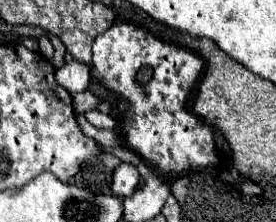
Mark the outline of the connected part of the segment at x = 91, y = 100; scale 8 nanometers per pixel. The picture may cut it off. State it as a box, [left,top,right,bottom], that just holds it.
[72,93,99,113]

